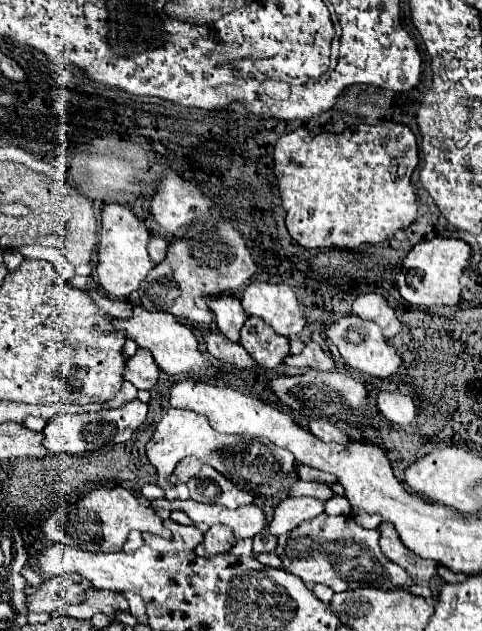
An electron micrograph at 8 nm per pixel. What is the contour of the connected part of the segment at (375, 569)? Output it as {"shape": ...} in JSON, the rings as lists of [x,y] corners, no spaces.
{"shape":[[[316,516],[304,524],[300,524],[298,528],[294,528],[288,534],[278,536],[278,548],[276,554],[280,556],[280,560],[284,562],[286,572],[296,574],[302,578],[304,584],[326,584],[330,586],[334,592],[344,592],[344,590],[354,590],[354,588],[404,588],[410,580],[410,576],[394,562],[386,560],[386,556],[380,552],[380,532],[378,530],[366,530],[362,526],[358,526],[352,516]]]}

